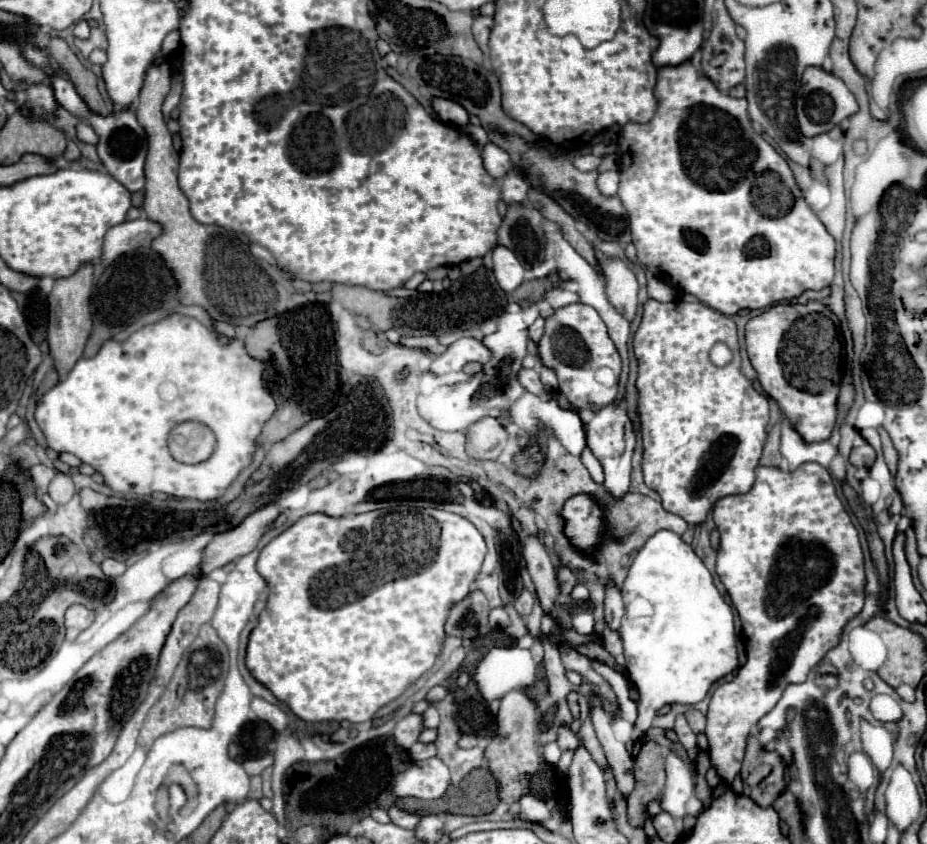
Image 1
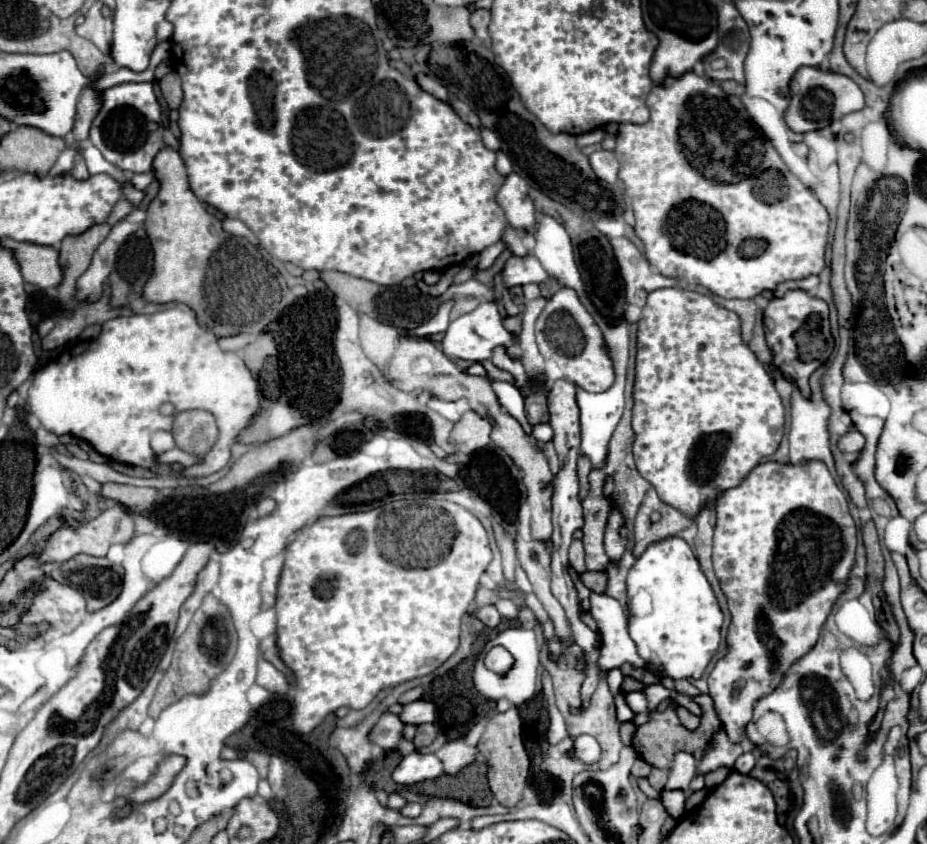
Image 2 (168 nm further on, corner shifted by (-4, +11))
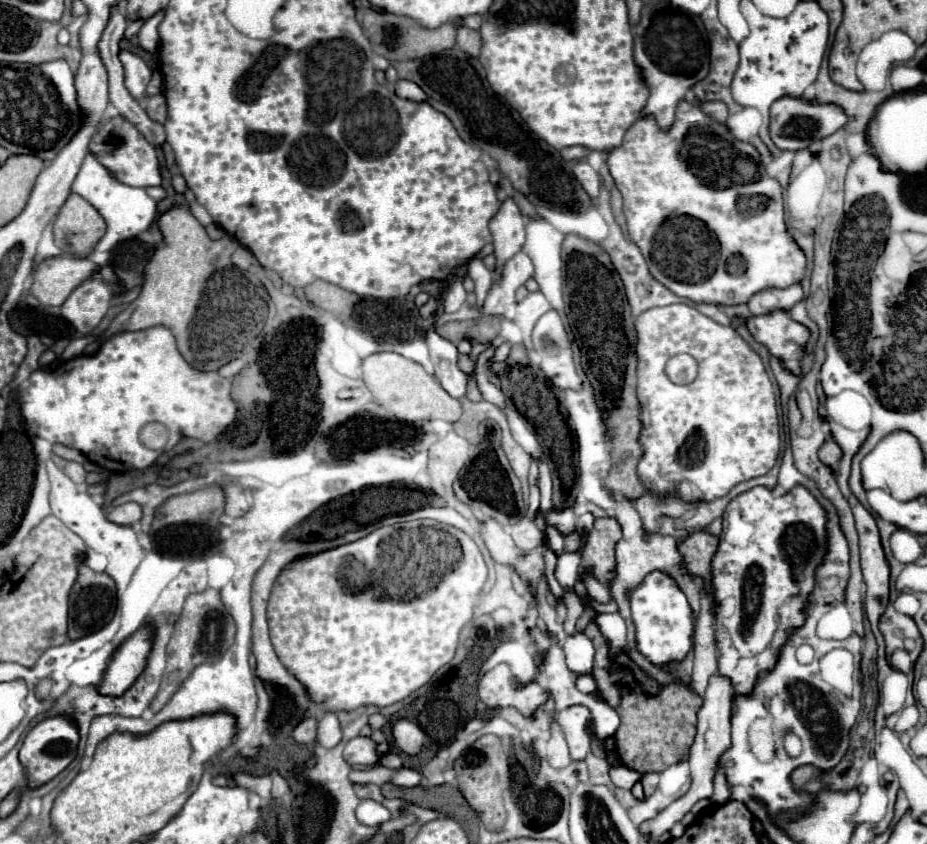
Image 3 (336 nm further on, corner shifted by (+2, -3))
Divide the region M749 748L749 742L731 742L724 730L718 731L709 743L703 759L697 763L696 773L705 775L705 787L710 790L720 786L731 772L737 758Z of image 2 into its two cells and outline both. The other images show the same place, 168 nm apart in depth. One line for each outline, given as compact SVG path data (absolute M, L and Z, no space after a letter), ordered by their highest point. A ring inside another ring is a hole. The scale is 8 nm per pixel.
M724 730L718 731L713 737L713 741L709 743L703 759L697 763L696 773L706 775L712 770L727 766L733 768L737 758L750 748L749 742L734 743L728 738Z
M722 766L722 768L717 770L712 770L705 775L705 787L707 789L712 789L720 786L727 775L731 772L732 768L727 768L727 766Z

